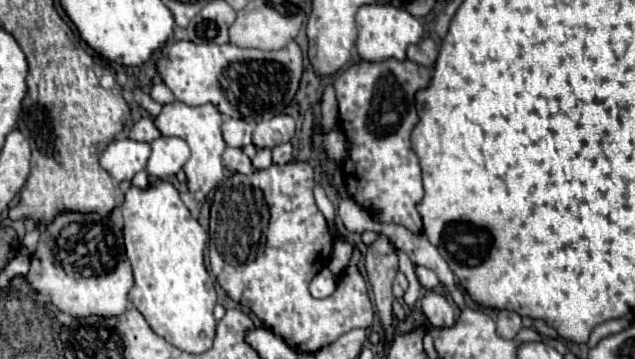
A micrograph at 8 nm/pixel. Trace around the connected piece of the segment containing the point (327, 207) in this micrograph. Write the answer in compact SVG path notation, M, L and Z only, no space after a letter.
M317 183L314 187L314 197L319 210L326 218L329 225L335 222L335 207L325 194L324 189Z

